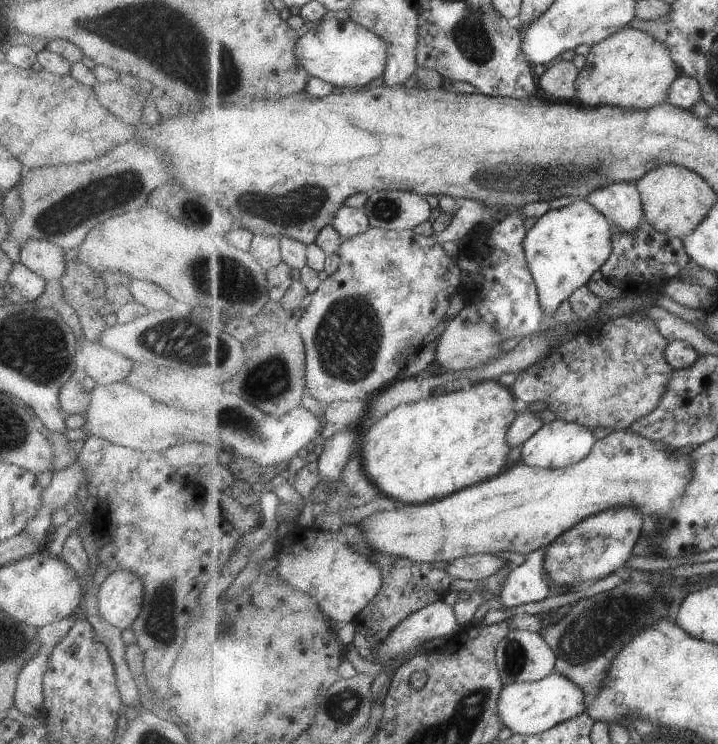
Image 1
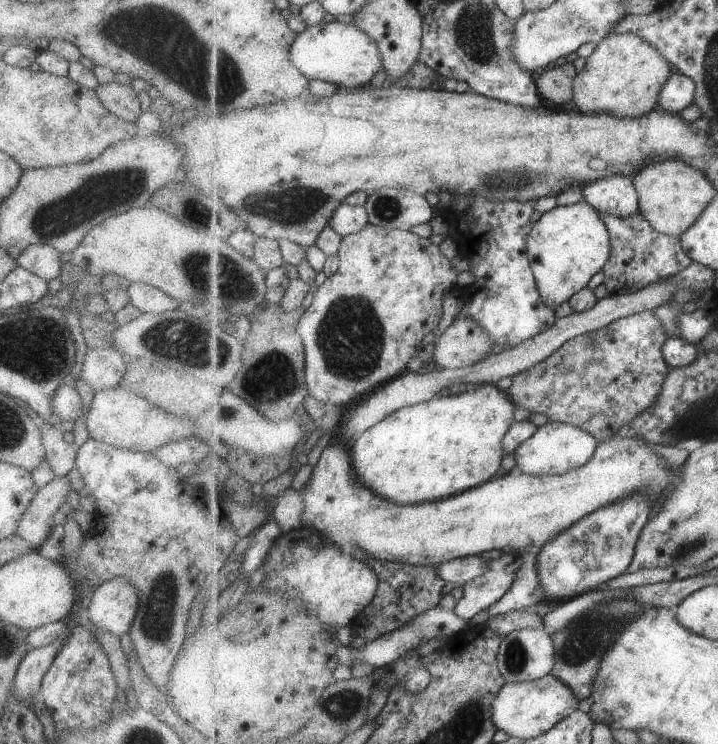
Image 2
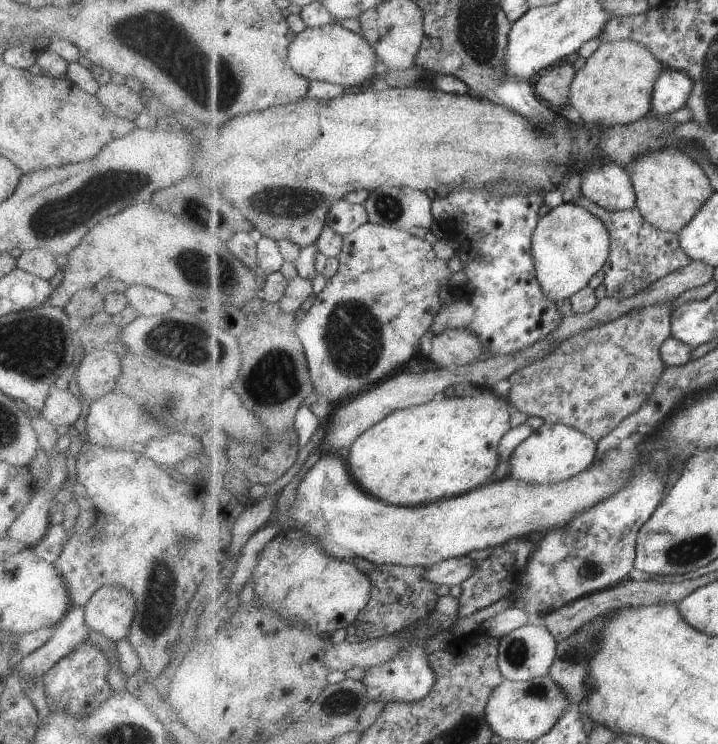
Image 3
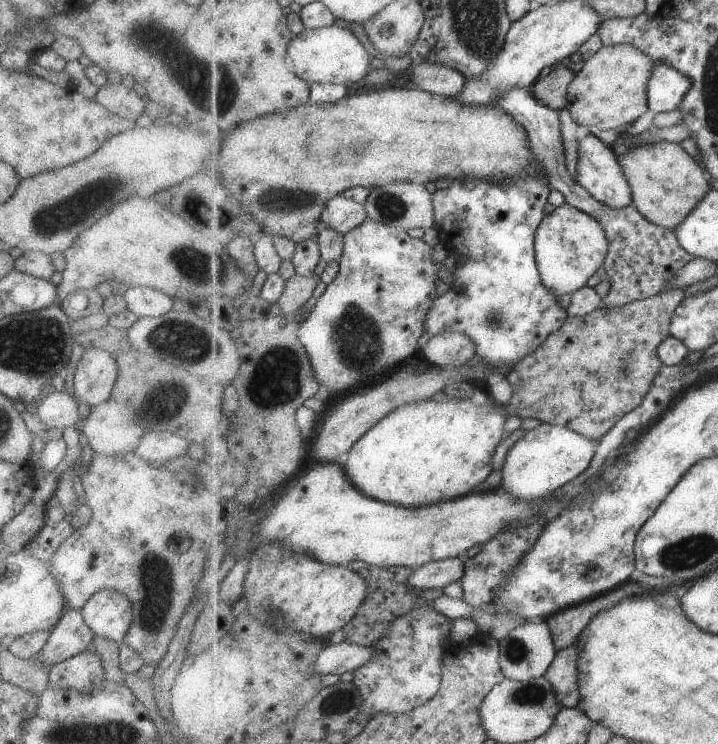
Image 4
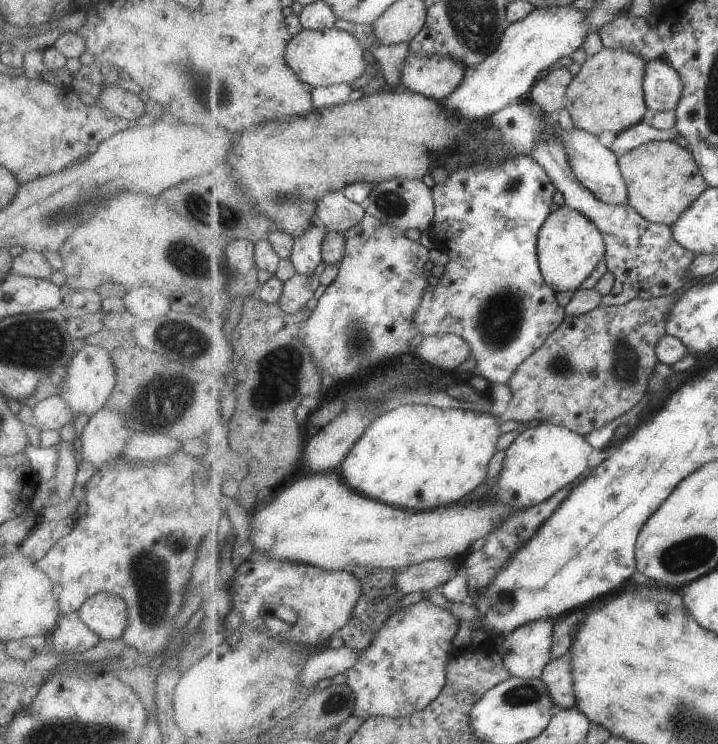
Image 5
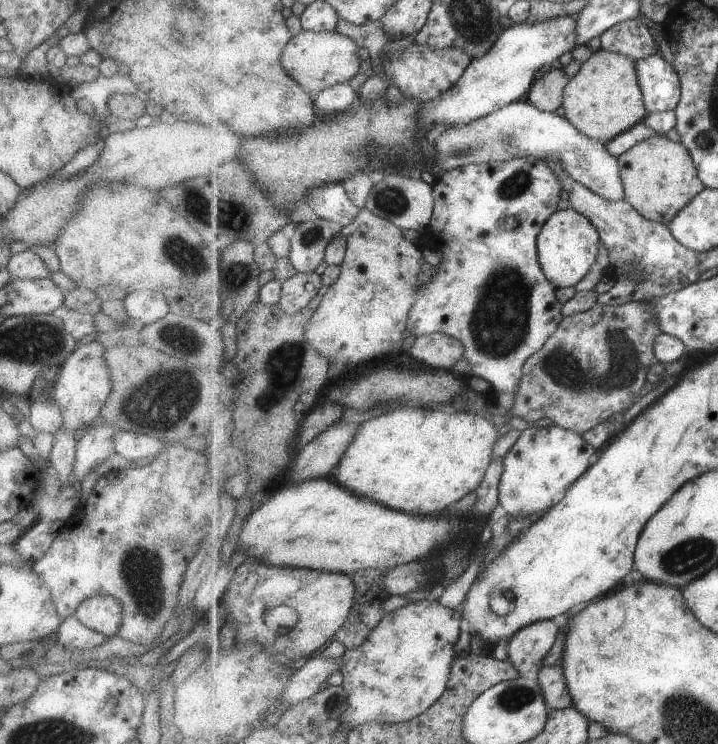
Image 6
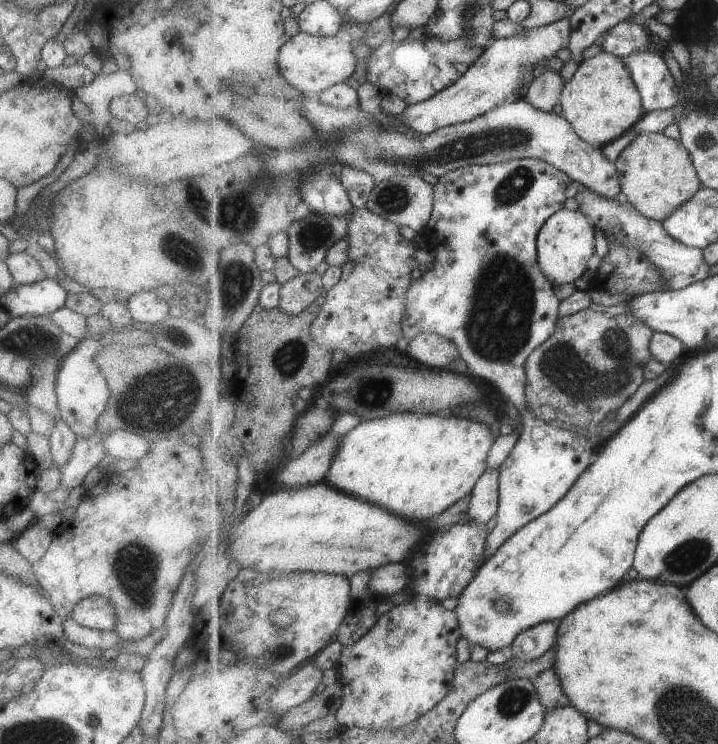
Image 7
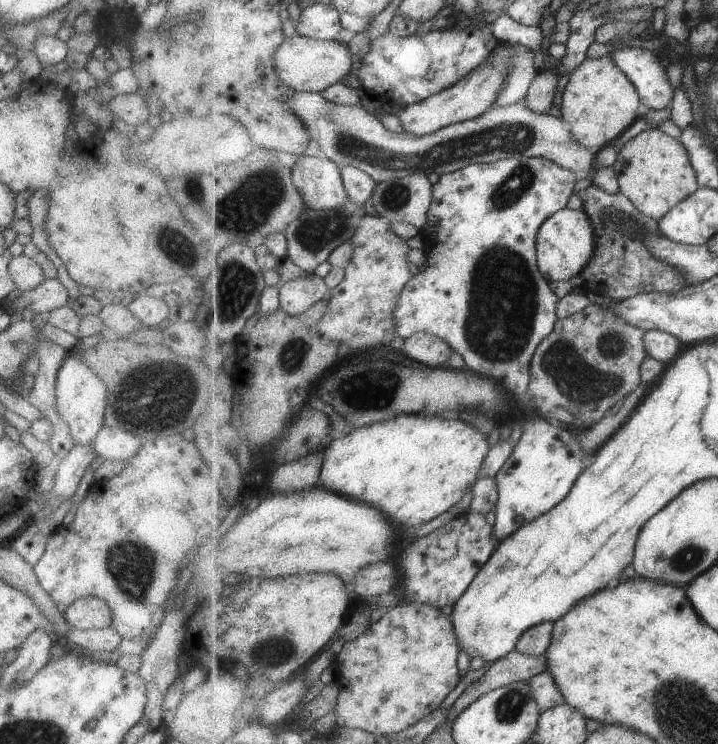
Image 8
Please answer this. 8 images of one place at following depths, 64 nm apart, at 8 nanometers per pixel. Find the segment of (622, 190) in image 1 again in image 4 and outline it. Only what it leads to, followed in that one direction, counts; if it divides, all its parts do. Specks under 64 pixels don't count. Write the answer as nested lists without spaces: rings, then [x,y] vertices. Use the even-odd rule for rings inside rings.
[[[580,131],[578,134],[578,181],[583,188],[603,204],[613,208],[625,208],[632,205],[633,192],[625,174],[625,170],[619,164],[618,155],[609,146],[603,144],[597,136]]]

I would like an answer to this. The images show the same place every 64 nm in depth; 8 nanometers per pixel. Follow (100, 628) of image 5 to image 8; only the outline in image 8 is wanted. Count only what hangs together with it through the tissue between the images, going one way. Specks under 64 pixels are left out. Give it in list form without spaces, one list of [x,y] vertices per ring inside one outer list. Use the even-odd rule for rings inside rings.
[[[95,597],[74,600],[62,615],[70,626],[81,630],[111,627],[109,606]]]

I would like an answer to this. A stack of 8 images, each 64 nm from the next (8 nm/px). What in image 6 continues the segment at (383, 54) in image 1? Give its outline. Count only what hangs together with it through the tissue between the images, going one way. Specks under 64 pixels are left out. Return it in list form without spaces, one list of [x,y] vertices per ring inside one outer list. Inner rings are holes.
[[[303,29],[299,34],[293,35],[285,46],[282,64],[305,90],[315,95],[327,87],[348,83],[359,72],[361,59],[357,54],[358,50],[356,39],[349,35],[338,31],[313,32]]]

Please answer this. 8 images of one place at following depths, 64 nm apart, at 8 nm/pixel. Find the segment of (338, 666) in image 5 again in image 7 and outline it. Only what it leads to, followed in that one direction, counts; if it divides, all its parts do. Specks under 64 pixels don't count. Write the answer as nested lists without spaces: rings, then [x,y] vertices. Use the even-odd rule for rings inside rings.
[[[309,662],[290,674],[285,684],[273,695],[272,714],[277,714],[281,718],[285,712],[315,695],[315,690],[323,678],[322,671],[317,668],[315,662]]]

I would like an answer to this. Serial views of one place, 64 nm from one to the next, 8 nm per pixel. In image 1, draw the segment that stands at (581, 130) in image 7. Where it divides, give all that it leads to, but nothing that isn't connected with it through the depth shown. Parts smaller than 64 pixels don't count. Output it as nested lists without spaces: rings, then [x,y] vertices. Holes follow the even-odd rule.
[[[631,25],[631,28],[620,30],[619,33],[591,47],[577,79],[578,104],[579,102],[583,106],[607,104],[649,110],[668,102],[669,91],[680,75],[680,67],[677,66],[669,46],[665,46],[665,42],[657,42],[653,34],[637,30]]]

